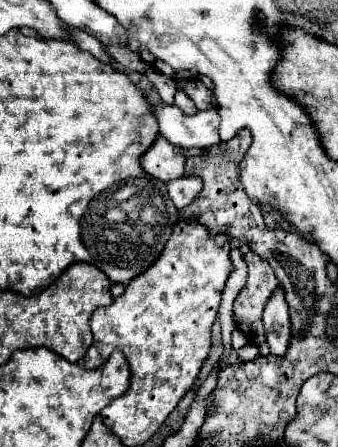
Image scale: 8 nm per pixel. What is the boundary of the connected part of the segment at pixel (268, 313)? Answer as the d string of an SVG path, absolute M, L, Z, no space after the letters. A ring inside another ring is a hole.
M282 287L272 295L270 303L266 305L262 321L264 321L264 331L266 331L266 341L270 345L270 353L276 357L286 355L290 339L292 339L292 325L290 325L290 313L284 301Z

